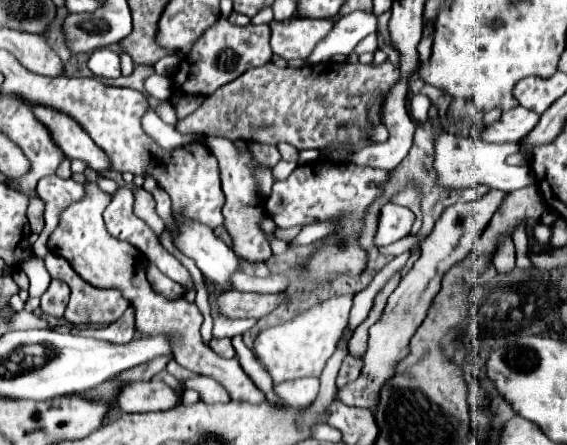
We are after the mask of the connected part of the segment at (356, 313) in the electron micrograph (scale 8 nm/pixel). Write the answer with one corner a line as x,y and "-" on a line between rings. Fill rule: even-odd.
409,251
397,255
393,261
389,261
389,263
373,277
373,281
369,283
369,287
365,287
361,293
355,295
355,299
353,299
353,309
351,309
351,317
349,317
351,331
369,315
369,311
371,311
371,307
373,307
375,295
381,291
381,287
385,285
385,281
391,279
391,275
393,275
395,271
401,271
401,267
405,265
407,259
409,259

